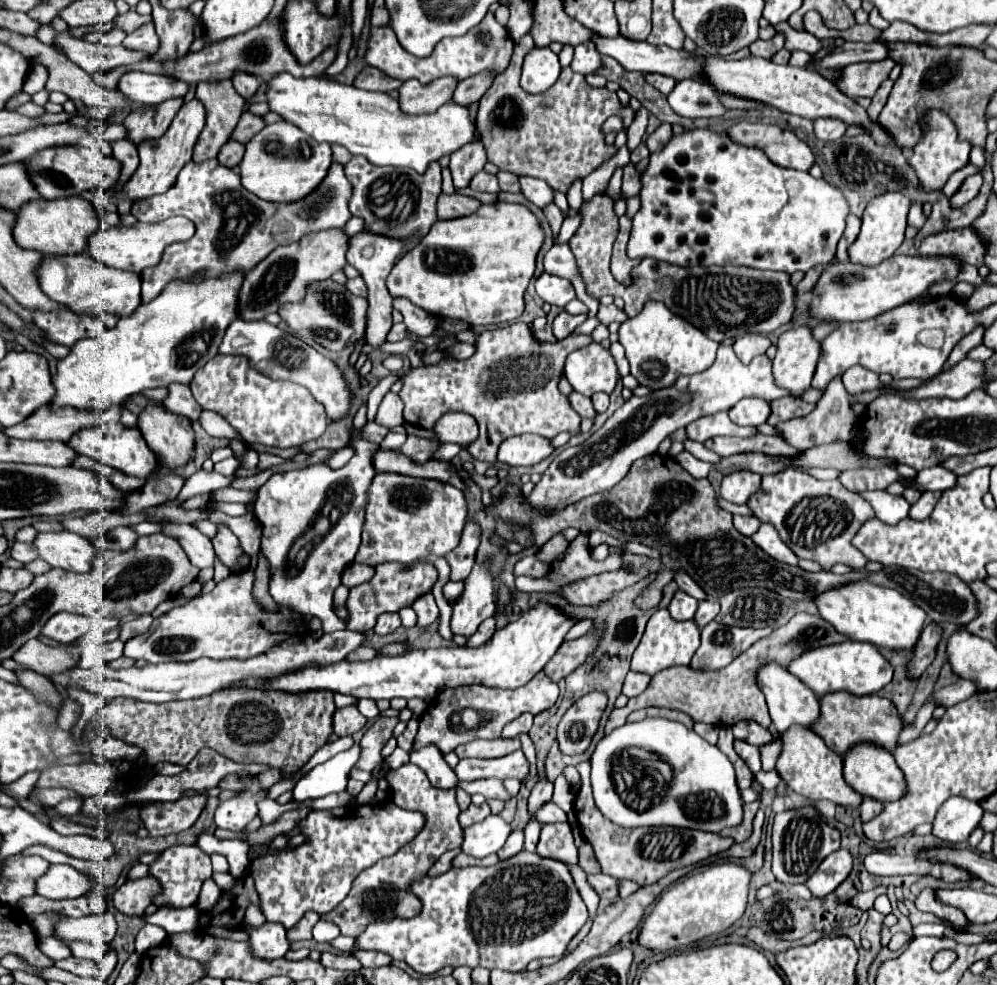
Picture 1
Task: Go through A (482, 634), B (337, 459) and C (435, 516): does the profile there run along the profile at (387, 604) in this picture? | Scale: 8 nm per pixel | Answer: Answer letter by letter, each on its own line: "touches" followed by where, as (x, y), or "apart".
A: apart
B: apart
C: touches (397, 562)

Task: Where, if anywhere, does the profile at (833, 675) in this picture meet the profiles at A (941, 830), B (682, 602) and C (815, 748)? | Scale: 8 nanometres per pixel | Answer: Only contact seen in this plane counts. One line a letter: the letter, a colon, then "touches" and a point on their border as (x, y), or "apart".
A: apart
B: apart
C: apart

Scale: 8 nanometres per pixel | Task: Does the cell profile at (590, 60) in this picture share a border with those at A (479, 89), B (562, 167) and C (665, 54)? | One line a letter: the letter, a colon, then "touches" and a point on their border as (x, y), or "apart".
A: apart
B: touches (575, 71)
C: touches (594, 47)

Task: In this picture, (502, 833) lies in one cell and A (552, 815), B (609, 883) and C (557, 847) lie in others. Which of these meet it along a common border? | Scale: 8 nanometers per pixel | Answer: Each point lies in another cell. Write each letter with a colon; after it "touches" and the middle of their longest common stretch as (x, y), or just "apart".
A: apart
B: apart
C: apart

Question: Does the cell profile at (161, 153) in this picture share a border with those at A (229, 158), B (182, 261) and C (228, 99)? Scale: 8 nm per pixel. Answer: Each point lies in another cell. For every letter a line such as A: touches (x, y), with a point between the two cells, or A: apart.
A: apart
B: touches (169, 187)
C: touches (203, 125)

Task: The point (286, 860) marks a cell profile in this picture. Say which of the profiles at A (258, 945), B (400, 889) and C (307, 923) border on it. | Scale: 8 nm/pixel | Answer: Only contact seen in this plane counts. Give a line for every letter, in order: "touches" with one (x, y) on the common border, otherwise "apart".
A: touches (277, 923)
B: touches (386, 856)
C: touches (303, 915)

